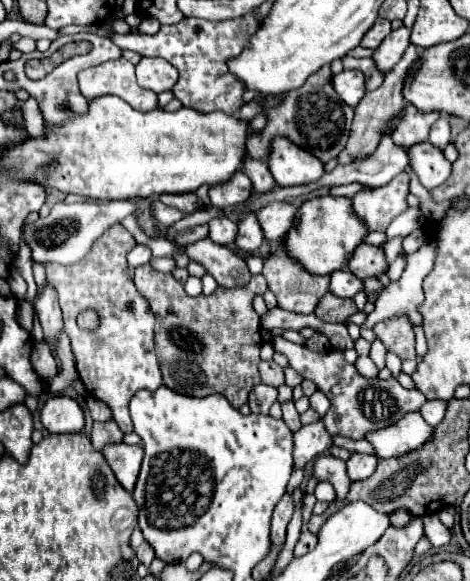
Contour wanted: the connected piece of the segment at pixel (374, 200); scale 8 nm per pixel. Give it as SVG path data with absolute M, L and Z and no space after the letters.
M401 172L385 187L363 189L353 197L353 209L367 223L369 231L385 231L385 227L407 209L409 182L409 175Z

